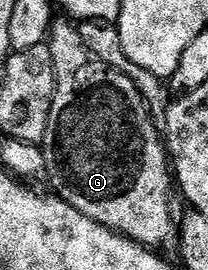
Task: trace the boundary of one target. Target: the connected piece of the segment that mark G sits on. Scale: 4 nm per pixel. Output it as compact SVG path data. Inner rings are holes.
M57 18L52 21L47 35L47 43L51 50L51 62L55 66L55 90L53 91L51 114L49 115L45 139L43 141L43 151L45 154L47 180L53 183L52 191L60 196L62 200L67 201L71 206L75 206L75 210L87 214L87 218L91 218L95 222L107 226L113 232L119 232L121 235L145 245L146 248L154 250L165 250L161 248L176 249L179 244L179 224L175 216L173 220L175 177L171 171L171 161L169 159L167 145L162 133L159 131L158 125L157 128L153 125L153 123L155 123L155 117L149 105L145 103L145 97L142 96L130 76L124 76L122 72L115 70L110 64L105 64L103 61L98 60L97 57L90 52L87 45L83 42L80 27L78 27L72 19L61 19L65 20Z

